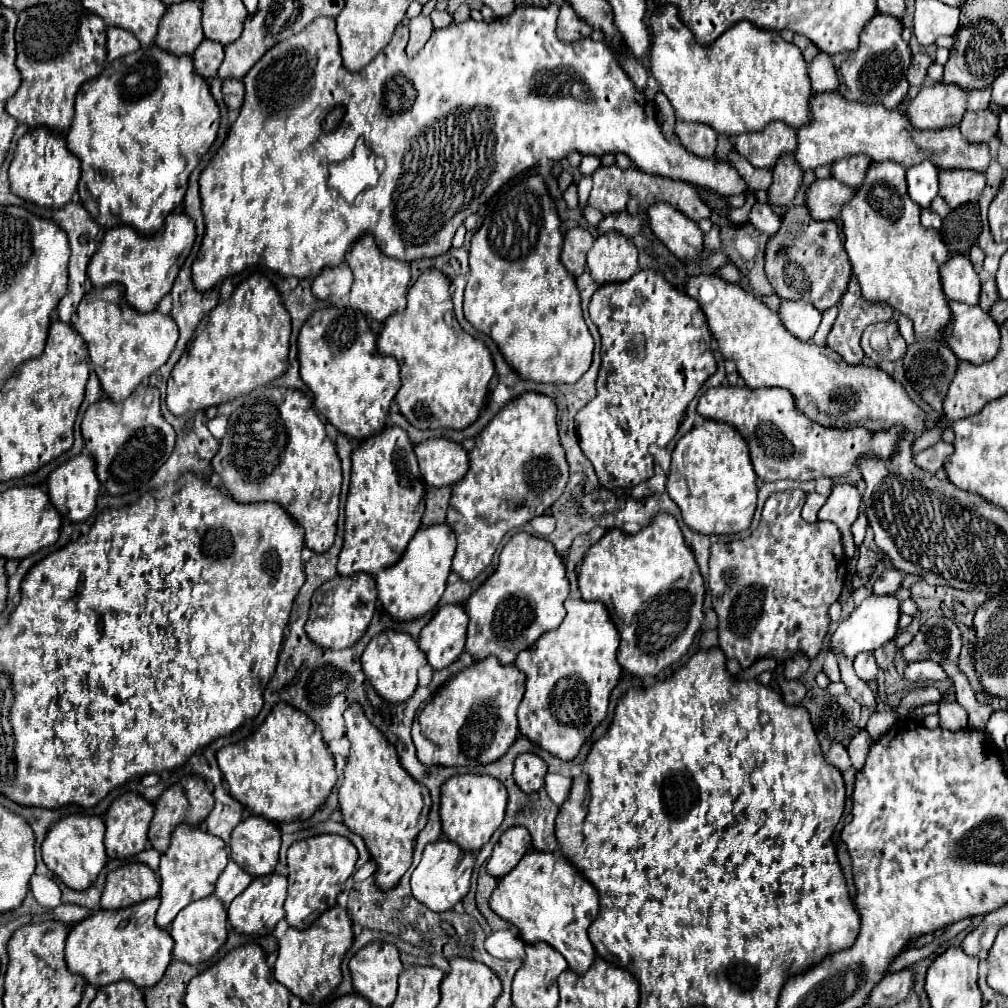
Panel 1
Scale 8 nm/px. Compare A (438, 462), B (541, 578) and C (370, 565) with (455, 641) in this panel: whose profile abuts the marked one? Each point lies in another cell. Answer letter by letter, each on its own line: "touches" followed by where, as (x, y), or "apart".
A: apart
B: touches (467, 625)
C: apart

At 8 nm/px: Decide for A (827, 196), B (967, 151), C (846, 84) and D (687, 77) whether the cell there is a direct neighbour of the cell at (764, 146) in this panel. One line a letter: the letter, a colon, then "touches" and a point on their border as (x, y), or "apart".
A: apart
B: touches (796, 141)
C: apart
D: touches (765, 126)

